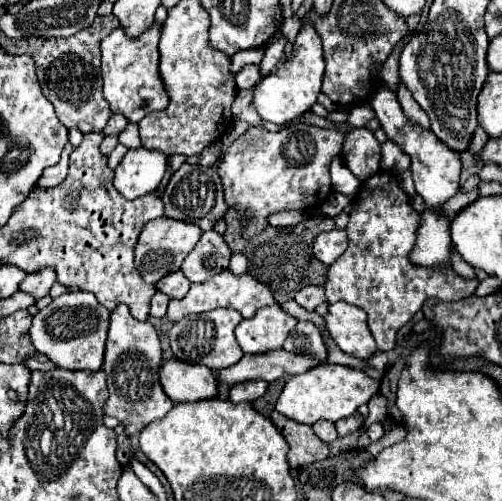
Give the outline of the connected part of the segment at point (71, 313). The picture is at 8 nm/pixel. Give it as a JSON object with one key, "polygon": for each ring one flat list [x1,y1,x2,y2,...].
{"polygon":[[66,292,42,308,32,322,30,338,38,352,46,354,58,368,100,370,104,364,104,344,108,332,108,310,98,304,92,292]]}

